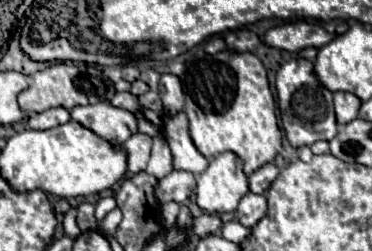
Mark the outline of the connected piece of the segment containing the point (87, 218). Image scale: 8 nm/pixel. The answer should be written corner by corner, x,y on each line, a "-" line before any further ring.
84,202
78,206
78,216
76,216
76,222
78,222
78,228
82,232
88,232
88,230
96,230
98,228
98,222
94,218
94,206

